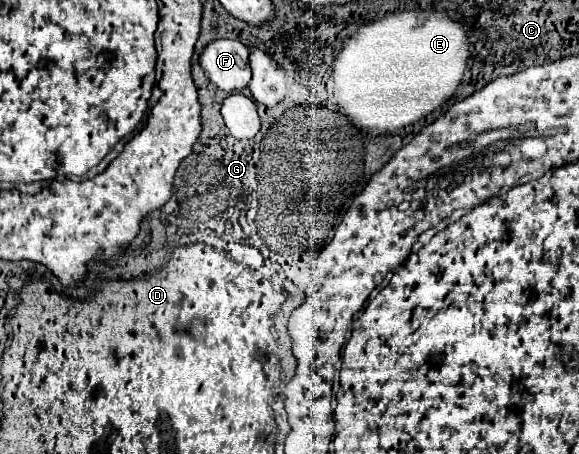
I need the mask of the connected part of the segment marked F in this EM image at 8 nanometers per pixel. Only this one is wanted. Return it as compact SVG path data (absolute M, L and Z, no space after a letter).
M212 40L200 52L200 66L220 90L234 94L248 86L248 48L240 40Z

